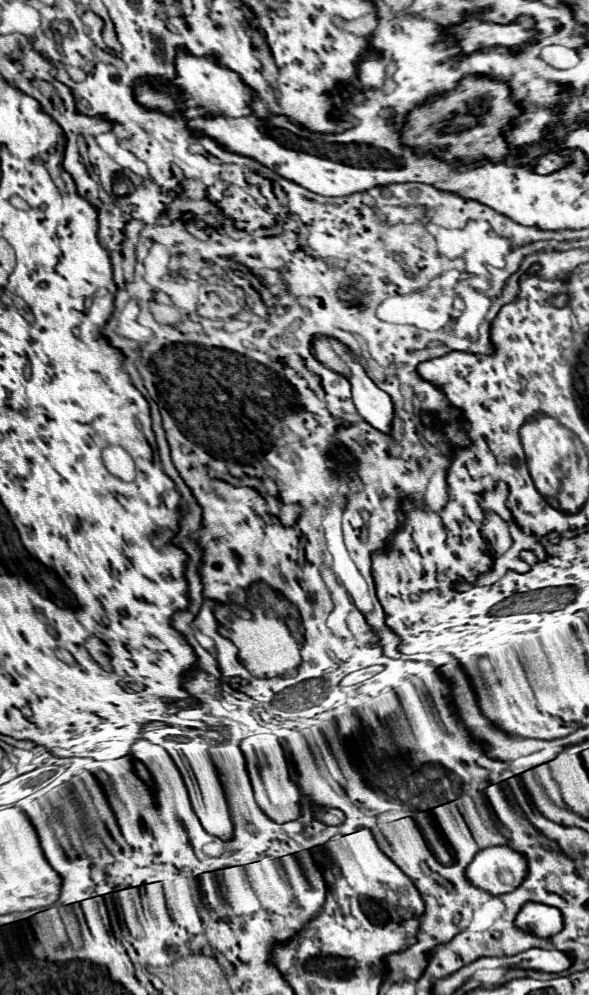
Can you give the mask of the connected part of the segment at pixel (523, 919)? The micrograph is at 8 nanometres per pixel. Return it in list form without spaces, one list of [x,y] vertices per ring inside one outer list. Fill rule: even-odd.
[[[527,902],[517,914],[515,924],[519,928],[525,928],[525,932],[533,932],[535,936],[549,938],[563,930],[563,916],[555,906],[541,902]]]

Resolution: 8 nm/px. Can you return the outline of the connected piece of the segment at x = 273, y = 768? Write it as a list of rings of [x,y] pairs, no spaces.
[[[255,734],[249,736],[241,742],[241,750],[245,754],[247,760],[247,772],[253,784],[253,792],[255,792],[255,800],[259,804],[259,808],[275,822],[283,824],[283,822],[291,822],[299,818],[299,804],[301,804],[301,792],[299,786],[291,780],[289,776],[289,768],[287,768],[287,760],[283,754],[281,744],[277,742],[275,736],[267,738],[267,734]]]

